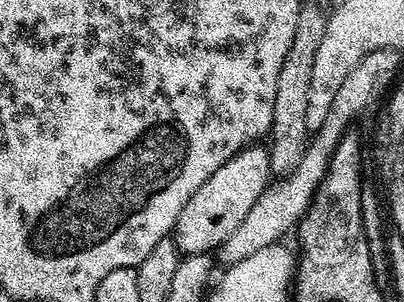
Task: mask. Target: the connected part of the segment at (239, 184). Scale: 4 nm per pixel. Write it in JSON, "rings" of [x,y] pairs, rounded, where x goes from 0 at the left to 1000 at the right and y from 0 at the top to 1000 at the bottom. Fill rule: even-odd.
{"rings":[[[636,474],[614,483],[611,493],[597,493],[567,533],[550,540],[550,553],[540,553],[540,566],[530,566],[530,579],[520,579],[520,593],[510,593],[510,606],[500,606],[500,619],[490,619],[490,632],[480,632],[480,646],[470,646],[470,672],[460,672],[460,685],[450,685],[450,712],[441,712],[431,795],[436,815],[446,821],[448,841],[522,841],[527,831],[542,828],[545,811],[559,805],[559,791],[569,791],[569,778],[579,778],[579,765],[589,765],[589,752],[599,752],[609,712],[619,712],[619,685],[629,685],[629,672],[639,672],[639,646],[649,646],[649,632],[663,623],[666,609],[668,526],[663,493],[651,477]]]}

